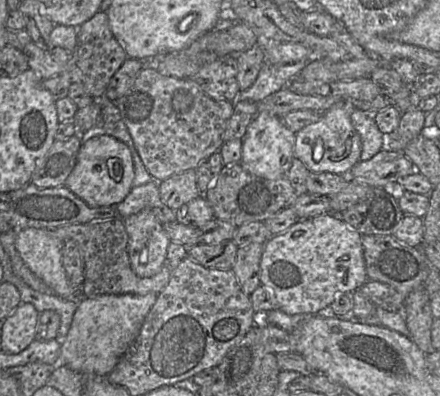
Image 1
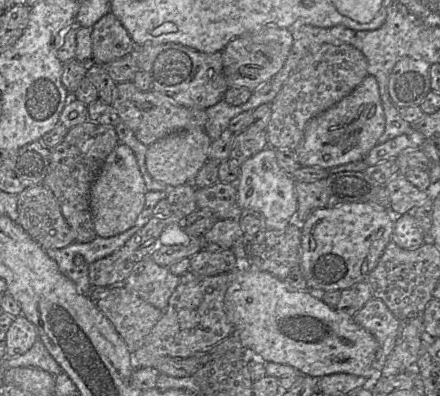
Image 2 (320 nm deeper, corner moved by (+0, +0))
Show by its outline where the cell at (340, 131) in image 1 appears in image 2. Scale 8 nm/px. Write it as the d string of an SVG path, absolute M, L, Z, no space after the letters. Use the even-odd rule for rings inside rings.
M368 75L349 95L306 124L303 140L295 150L296 158L302 167L321 167L325 169L362 160L378 144L378 139L383 134L384 129L385 116L379 87L375 77Z

